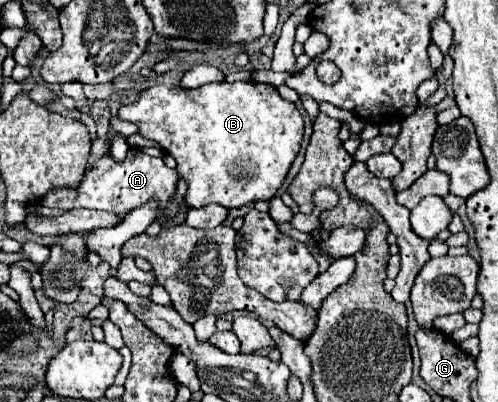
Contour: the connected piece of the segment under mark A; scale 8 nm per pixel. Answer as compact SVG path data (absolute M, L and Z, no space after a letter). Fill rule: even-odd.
M130 148L128 156L124 162L114 162L110 156L100 158L94 168L84 174L82 184L72 190L72 188L58 188L50 194L46 194L46 198L42 198L42 204L48 208L62 208L62 210L74 210L74 208L96 208L96 210L108 210L108 212L116 212L118 216L126 216L130 210L146 204L148 200L158 200L160 210L158 210L158 218L164 214L166 202L170 200L170 196L174 194L178 182L178 172L168 168L162 158L154 158L144 154L142 150Z

